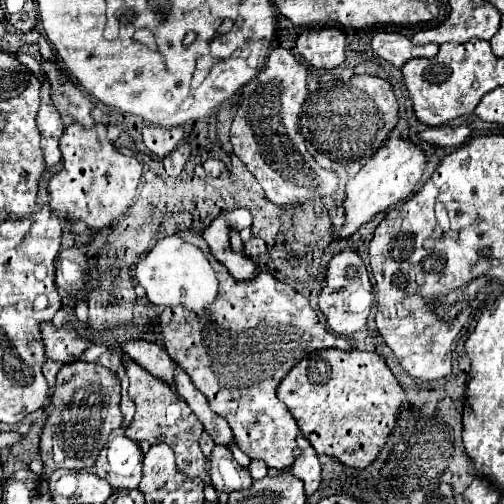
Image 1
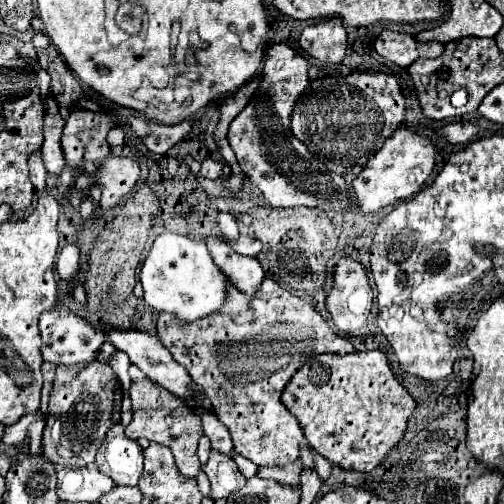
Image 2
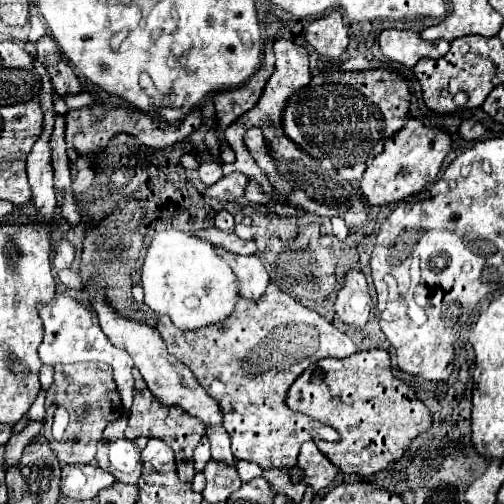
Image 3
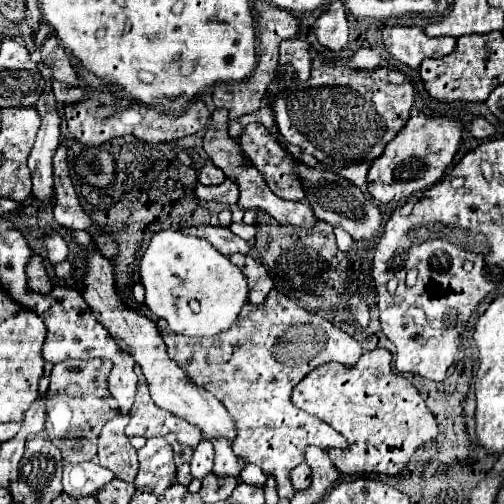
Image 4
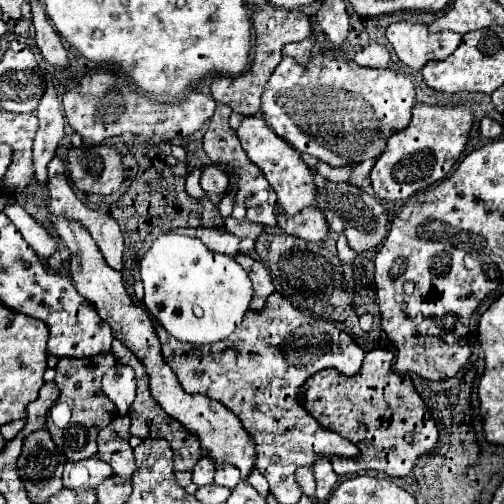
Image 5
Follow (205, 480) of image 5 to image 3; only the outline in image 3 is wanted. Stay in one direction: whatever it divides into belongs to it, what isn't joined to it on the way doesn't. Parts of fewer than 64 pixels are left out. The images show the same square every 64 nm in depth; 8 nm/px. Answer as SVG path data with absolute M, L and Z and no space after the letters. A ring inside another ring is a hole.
M204 436L204 438L200 440L200 444L196 446L196 450L194 450L194 470L196 470L196 472L202 472L204 466L208 464L208 460L210 460L210 442L208 442L208 438Z

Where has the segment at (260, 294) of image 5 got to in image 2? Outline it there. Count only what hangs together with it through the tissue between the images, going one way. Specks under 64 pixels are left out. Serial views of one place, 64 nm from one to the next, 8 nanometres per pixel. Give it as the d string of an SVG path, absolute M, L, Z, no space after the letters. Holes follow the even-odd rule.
M208 238L208 250L212 252L216 264L224 268L224 274L230 278L236 290L244 294L254 294L260 290L264 280L264 268L258 258L232 254L228 244L220 238Z

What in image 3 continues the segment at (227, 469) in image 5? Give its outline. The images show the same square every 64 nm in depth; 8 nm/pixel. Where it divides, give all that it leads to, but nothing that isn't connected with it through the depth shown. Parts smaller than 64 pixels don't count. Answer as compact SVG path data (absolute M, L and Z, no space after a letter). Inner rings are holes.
M208 428L206 436L208 436L210 444L212 444L212 458L216 462L220 462L220 464L234 466L236 458L230 452L230 436L228 436L228 432L224 428Z

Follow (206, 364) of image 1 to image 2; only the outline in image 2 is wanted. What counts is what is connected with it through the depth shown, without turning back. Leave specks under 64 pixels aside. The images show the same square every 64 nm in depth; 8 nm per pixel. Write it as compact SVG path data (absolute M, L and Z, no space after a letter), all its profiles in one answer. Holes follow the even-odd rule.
M266 278L266 280L264 280L264 284L262 284L262 288L260 288L260 292L258 292L256 296L244 296L242 292L236 292L236 288L232 288L232 284L228 284L228 304L224 304L224 308L222 308L216 316L212 316L212 318L208 318L208 320L198 320L196 324L180 324L180 320L176 320L176 316L168 316L168 314L162 312L162 314L158 316L158 322L156 322L156 324L158 324L158 338L162 340L162 344L170 350L170 354L174 356L176 362L180 362L180 364L184 364L184 368L188 368L190 376L196 378L196 384L200 384L200 386L204 388L204 394L212 400L212 404L214 404L214 408L216 408L218 420L230 430L230 436L232 436L232 442L234 442L234 452L238 452L240 456L252 460L256 466L284 466L284 464L288 464L288 462L294 462L294 460L300 456L300 444L304 442L302 426L300 426L298 418L296 418L294 414L290 414L288 408L286 408L286 406L282 404L282 400L280 400L282 390L284 390L286 384L292 380L292 376L296 374L296 370L298 370L302 364L306 364L310 358L318 356L318 354L350 354L350 352L354 352L352 340L346 338L344 334L332 330L332 326L326 322L326 318L322 318L322 314L318 314L312 304L308 304L308 302L304 302L302 298L294 296L290 290L286 290L286 296L284 296L282 290L284 290L284 288L280 288L272 278Z

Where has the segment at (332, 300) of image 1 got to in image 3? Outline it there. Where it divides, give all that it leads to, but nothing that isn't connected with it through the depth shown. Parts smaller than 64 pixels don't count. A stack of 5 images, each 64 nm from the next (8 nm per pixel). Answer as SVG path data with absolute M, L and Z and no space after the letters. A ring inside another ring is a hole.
M348 270L344 288L338 292L336 298L336 312L346 324L356 330L366 326L370 316L370 292L366 278L360 270Z

